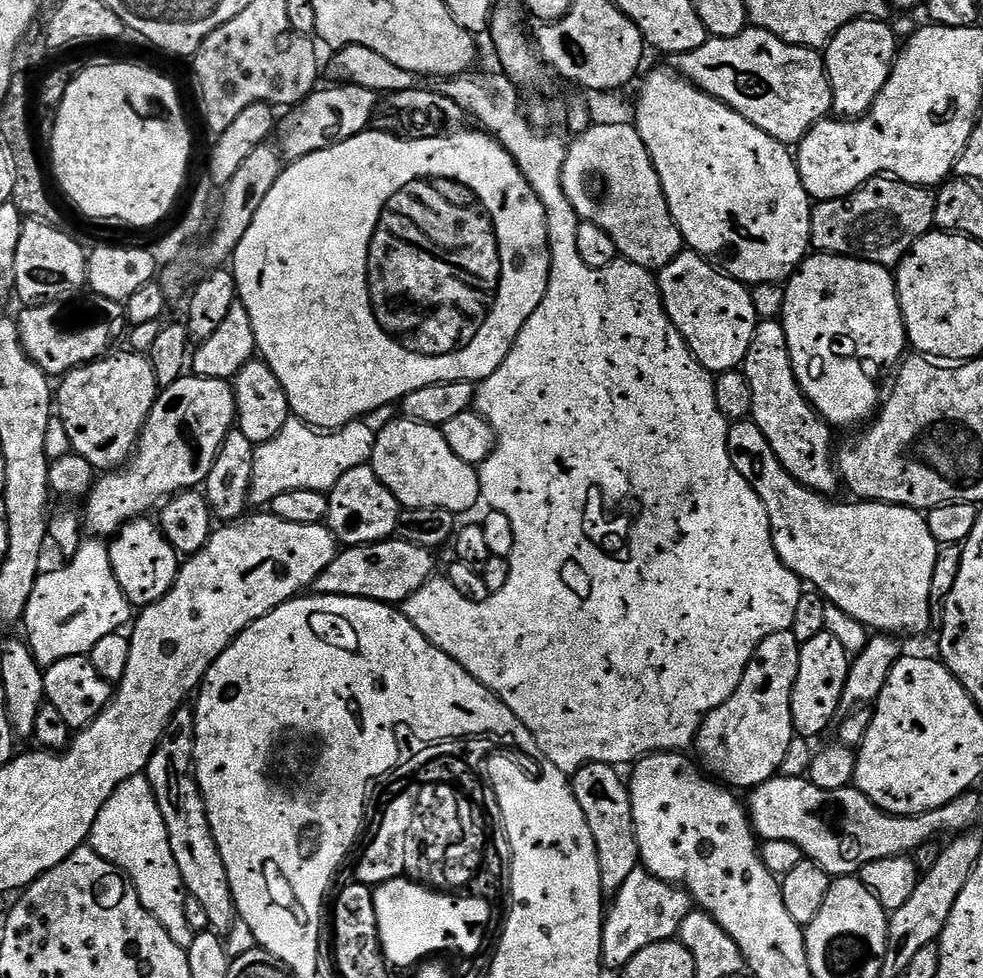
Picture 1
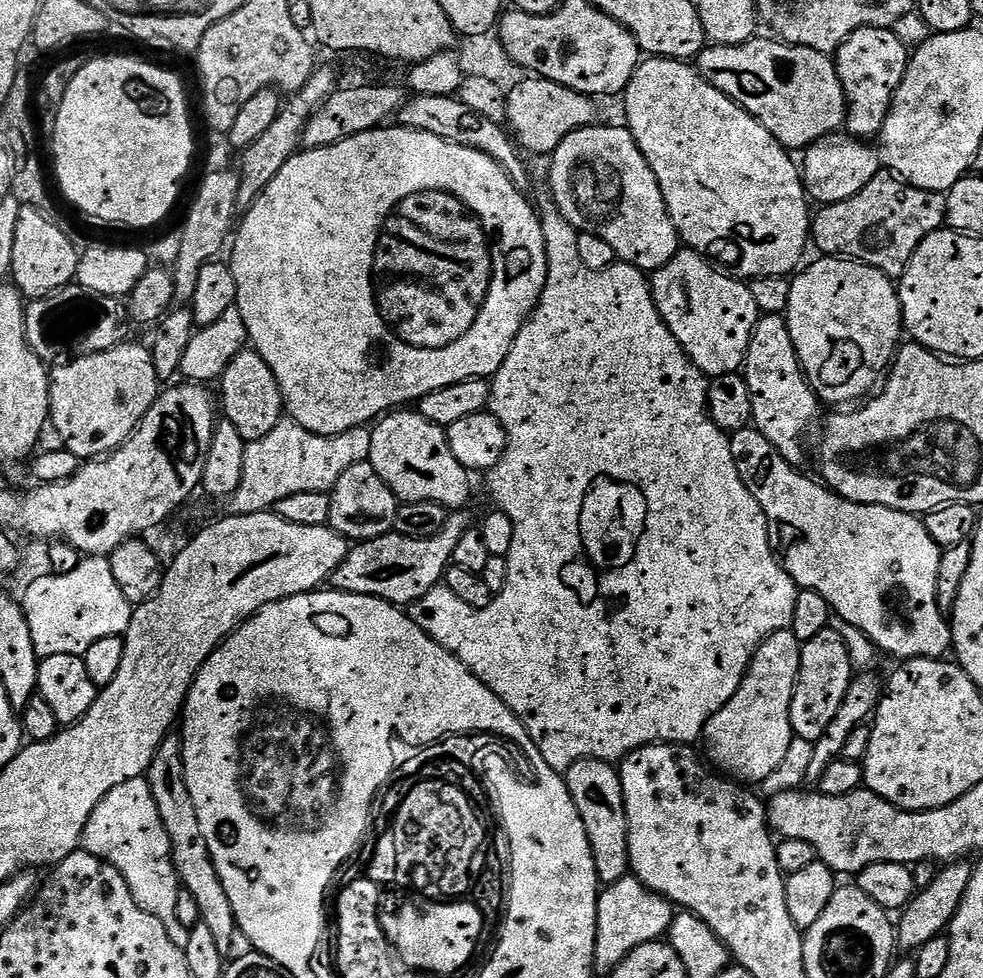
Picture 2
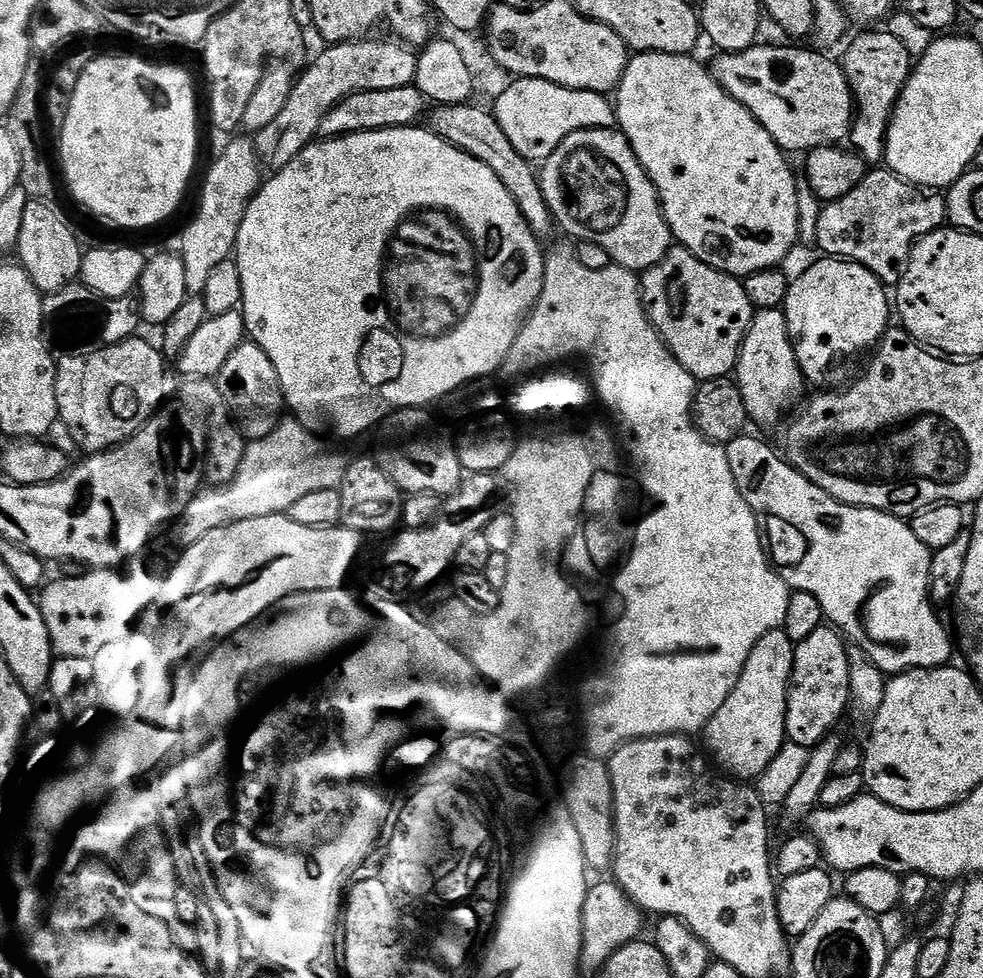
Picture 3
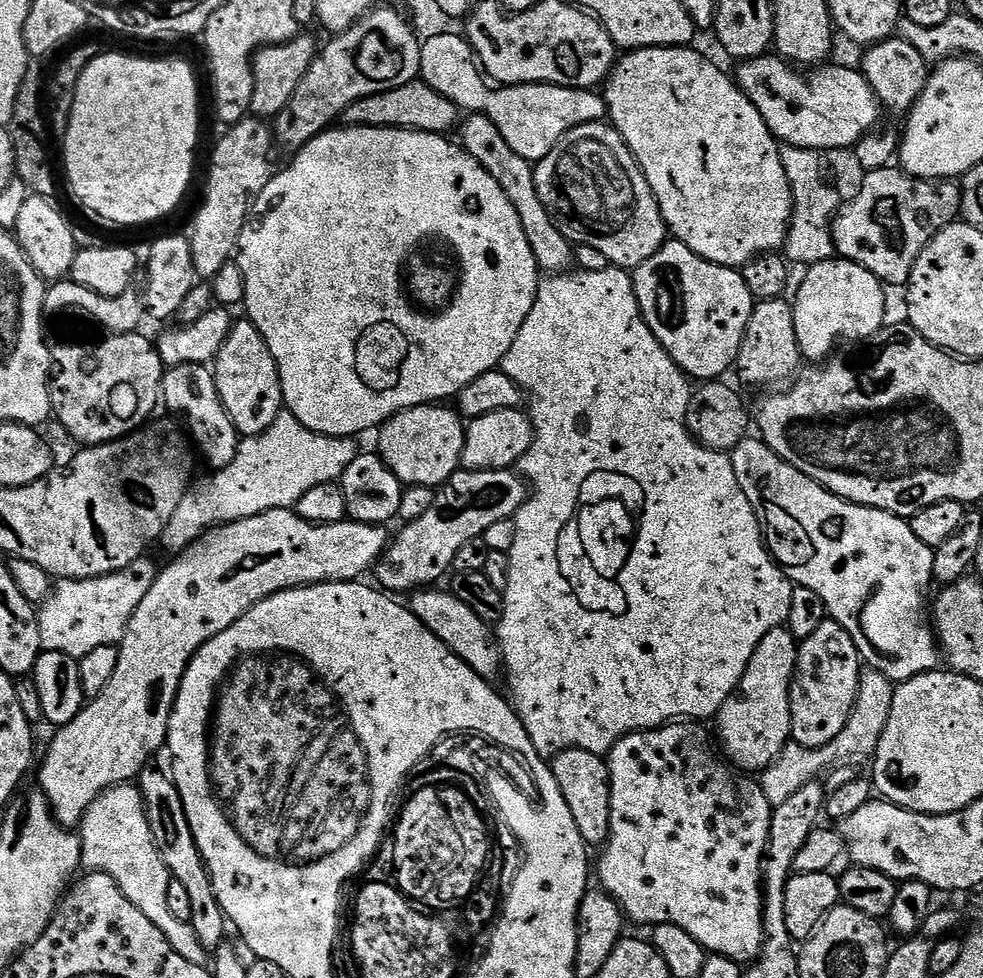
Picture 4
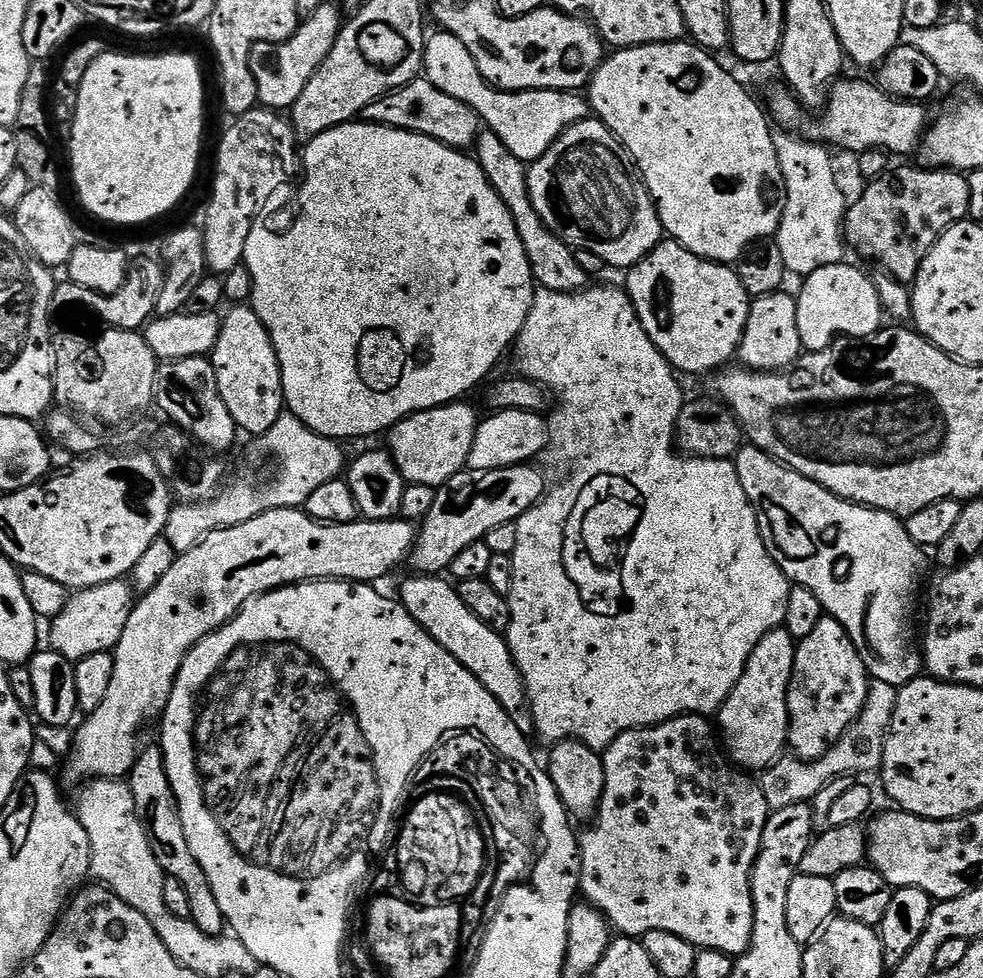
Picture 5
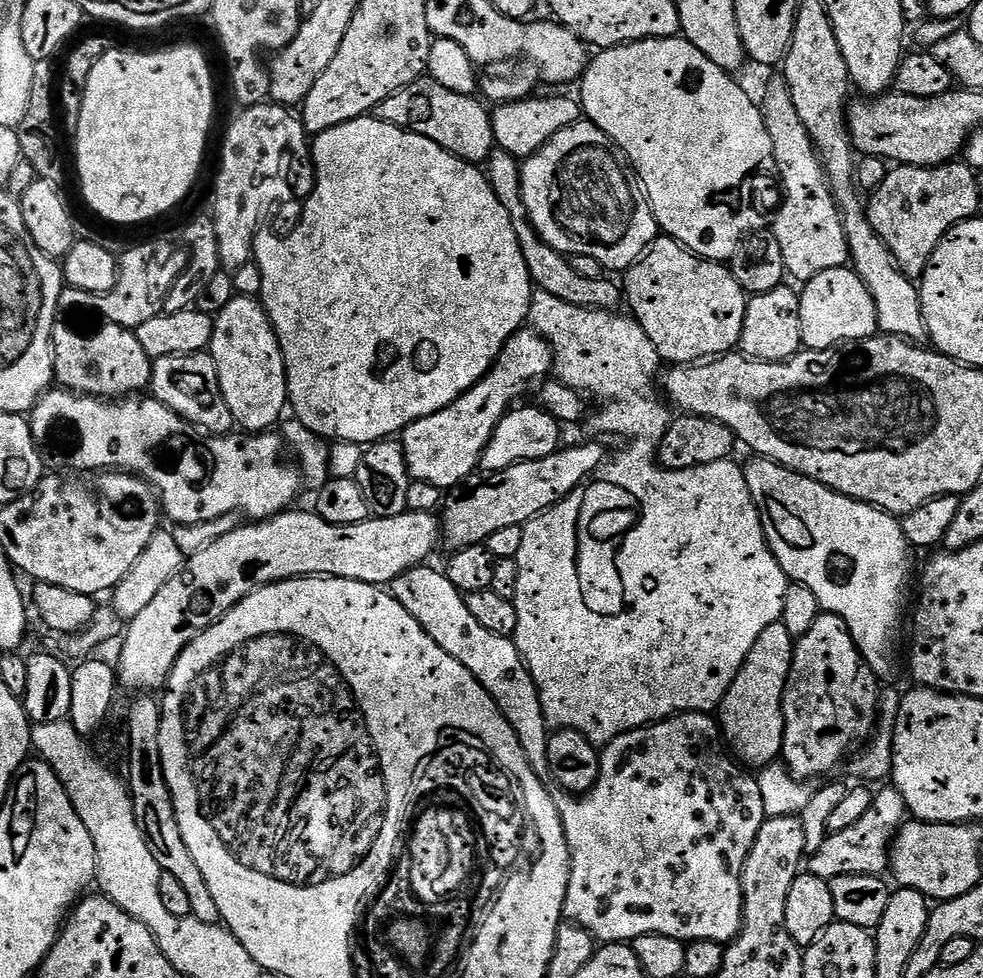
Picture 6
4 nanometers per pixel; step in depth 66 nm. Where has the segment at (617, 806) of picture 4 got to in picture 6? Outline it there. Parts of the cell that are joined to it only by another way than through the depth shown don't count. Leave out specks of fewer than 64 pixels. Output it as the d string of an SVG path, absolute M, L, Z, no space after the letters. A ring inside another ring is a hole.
M682 712L667 720L624 732L603 749L600 777L591 790L577 796L560 794L555 797L556 809L562 818L566 842L572 855L572 873L564 899L564 916L571 923L579 924L600 942L631 942L646 934L662 934L685 942L713 940L723 945L735 940L740 927L744 925L744 895L740 876L766 817L757 777L741 767L731 755L728 757L720 753L721 736L722 729L717 717L706 712Z

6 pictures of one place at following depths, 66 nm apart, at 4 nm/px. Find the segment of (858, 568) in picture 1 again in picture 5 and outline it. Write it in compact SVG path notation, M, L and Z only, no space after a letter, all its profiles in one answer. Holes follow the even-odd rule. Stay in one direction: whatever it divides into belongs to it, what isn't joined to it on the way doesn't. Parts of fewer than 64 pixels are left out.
M751 446L741 447L734 457L734 463L738 470L738 482L742 482L742 490L746 490L746 498L755 506L756 517L760 523L760 532L764 536L764 545L768 553L776 560L777 566L786 574L786 578L793 585L810 590L818 602L822 602L825 613L831 619L837 620L846 630L846 634L854 642L862 662L868 667L868 675L872 680L881 680L897 690L909 684L911 680L917 679L922 672L922 656L919 651L912 649L912 640L908 637L908 619L912 616L912 607L916 604L916 595L920 592L920 583L924 580L924 556L920 545L910 538L907 527L902 523L901 517L893 516L890 512L880 512L876 508L865 508L862 504L854 504L851 500L843 500L830 490L826 490L817 480L806 478L798 474L793 468L781 464L774 456L768 456L760 448Z

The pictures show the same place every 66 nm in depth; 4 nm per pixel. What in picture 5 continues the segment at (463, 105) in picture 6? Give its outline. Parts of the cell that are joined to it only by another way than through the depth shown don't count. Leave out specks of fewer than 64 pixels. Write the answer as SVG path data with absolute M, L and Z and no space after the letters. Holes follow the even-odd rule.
M425 78L411 80L404 88L389 92L381 100L375 100L366 106L362 113L369 124L384 124L388 128L405 128L407 132L417 132L423 136L434 138L451 148L468 150L475 145L476 137L482 131L482 123L478 114L449 94L438 90Z

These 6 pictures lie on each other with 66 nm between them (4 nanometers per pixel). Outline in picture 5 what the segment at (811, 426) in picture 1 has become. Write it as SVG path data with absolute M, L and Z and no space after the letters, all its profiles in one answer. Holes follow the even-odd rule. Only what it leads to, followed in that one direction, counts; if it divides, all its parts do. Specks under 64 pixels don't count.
M788 290L755 297L748 309L748 321L740 339L739 363L754 372L783 372L791 368L800 359L804 348L798 334L797 314L796 296Z

